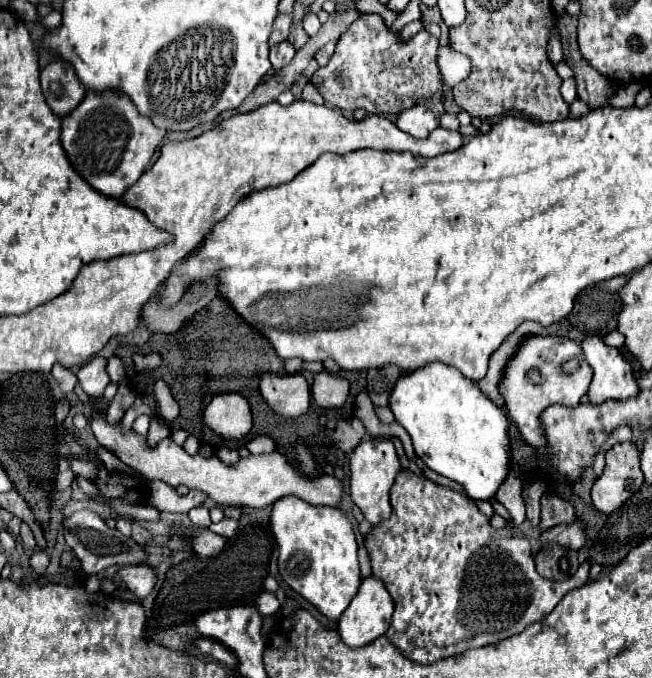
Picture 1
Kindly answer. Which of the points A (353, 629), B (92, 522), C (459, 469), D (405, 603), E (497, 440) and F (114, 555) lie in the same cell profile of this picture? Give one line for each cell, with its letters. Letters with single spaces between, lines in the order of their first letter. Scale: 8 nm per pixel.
A
B F
C E
D

